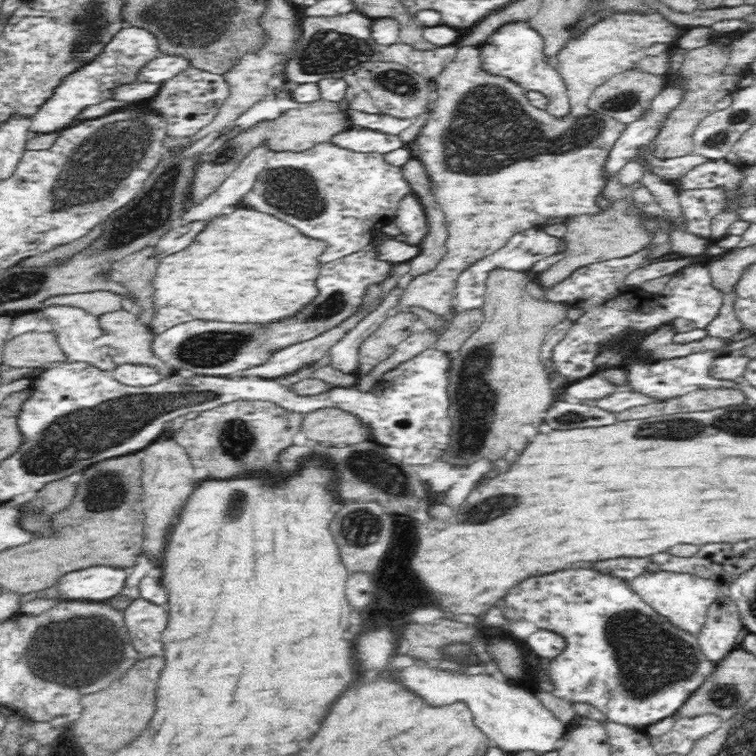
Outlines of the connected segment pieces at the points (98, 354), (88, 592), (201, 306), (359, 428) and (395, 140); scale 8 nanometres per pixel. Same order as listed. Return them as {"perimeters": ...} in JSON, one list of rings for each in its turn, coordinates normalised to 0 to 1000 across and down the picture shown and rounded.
{"perimeters":[[[[67,403],[61,406],[50,406],[57,419],[69,429],[70,440],[75,444],[79,460],[83,463],[87,479],[119,479],[122,484],[143,492],[153,487],[153,481],[148,479],[143,468],[143,462],[138,459],[123,459],[124,450],[136,443],[136,438],[131,431],[131,422],[119,413],[91,403]]],[[[124,747],[90,758],[74,776],[85,792],[142,795],[157,788],[171,765],[169,751]]],[[[312,275],[307,283],[302,286],[288,286],[283,291],[278,291],[272,296],[272,302],[257,315],[257,320],[228,339],[221,339],[208,347],[208,358],[205,369],[202,370],[204,382],[206,382],[206,411],[209,418],[204,421],[201,433],[198,434],[205,443],[218,439],[221,435],[229,434],[231,430],[242,429],[254,423],[288,423],[299,427],[352,427],[361,426],[373,421],[380,421],[392,415],[399,405],[403,405],[421,390],[421,384],[415,378],[418,368],[421,368],[421,339],[426,339],[431,331],[431,323],[423,320],[423,317],[413,317],[407,312],[399,312],[389,299],[362,288],[362,286],[354,286],[354,283],[347,283],[347,280],[336,280],[336,278],[325,278],[325,275]]],[[[443,537],[410,546],[401,562],[406,579],[437,591],[487,583],[492,574],[489,563],[472,548]]],[[[463,167],[439,180],[435,187],[468,201],[503,201],[503,204],[513,204],[536,193],[528,180],[509,179],[475,167]]]]}

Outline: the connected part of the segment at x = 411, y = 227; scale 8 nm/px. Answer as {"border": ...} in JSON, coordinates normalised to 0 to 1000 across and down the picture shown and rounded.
{"border":[[[537,259],[520,291],[534,310],[534,321],[542,327],[554,327],[567,306],[563,284],[553,267],[548,259]]]}

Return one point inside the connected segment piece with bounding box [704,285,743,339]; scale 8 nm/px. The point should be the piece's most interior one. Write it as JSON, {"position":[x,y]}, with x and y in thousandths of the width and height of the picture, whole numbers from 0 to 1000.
{"position":[959,430]}

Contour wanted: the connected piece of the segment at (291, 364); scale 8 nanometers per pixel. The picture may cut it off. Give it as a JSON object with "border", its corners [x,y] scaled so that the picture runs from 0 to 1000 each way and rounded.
{"border":[[[496,372],[492,376],[487,376],[481,390],[479,392],[479,401],[475,403],[475,407],[468,413],[467,418],[458,421],[451,429],[442,431],[442,434],[437,434],[437,437],[431,437],[431,439],[426,439],[426,442],[421,442],[415,447],[410,447],[410,450],[402,450],[399,452],[393,452],[392,455],[386,455],[374,460],[370,466],[365,466],[357,476],[352,480],[345,481],[341,487],[331,487],[331,491],[325,492],[323,497],[325,499],[344,499],[344,500],[372,500],[373,497],[378,497],[378,495],[389,493],[396,488],[403,487],[405,484],[414,481],[417,478],[421,478],[430,471],[437,470],[437,462],[443,459],[454,447],[464,438],[471,434],[487,418],[487,413],[489,413],[489,407],[500,399],[500,394],[505,392],[505,372]]]}

